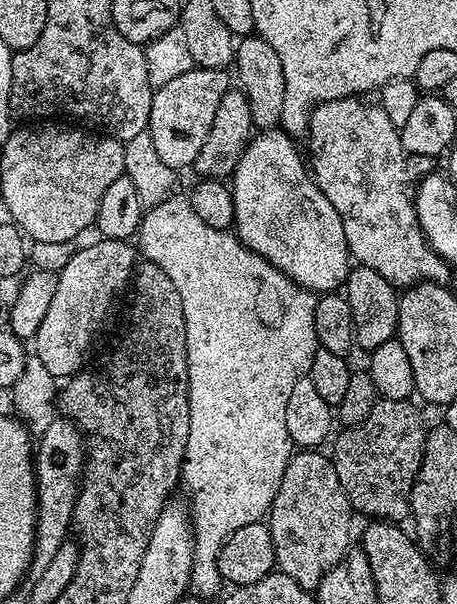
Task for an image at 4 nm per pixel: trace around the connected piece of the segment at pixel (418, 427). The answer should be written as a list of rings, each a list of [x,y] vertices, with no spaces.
[[[378,399],[376,406],[367,414],[362,424],[346,427],[345,432],[338,431],[332,441],[331,459],[335,466],[335,474],[339,474],[339,482],[347,494],[350,505],[365,518],[376,518],[381,522],[401,522],[405,515],[410,515],[413,498],[413,483],[419,474],[421,459],[425,454],[425,438],[427,423],[421,417],[419,409],[413,405],[412,399],[382,400]]]

